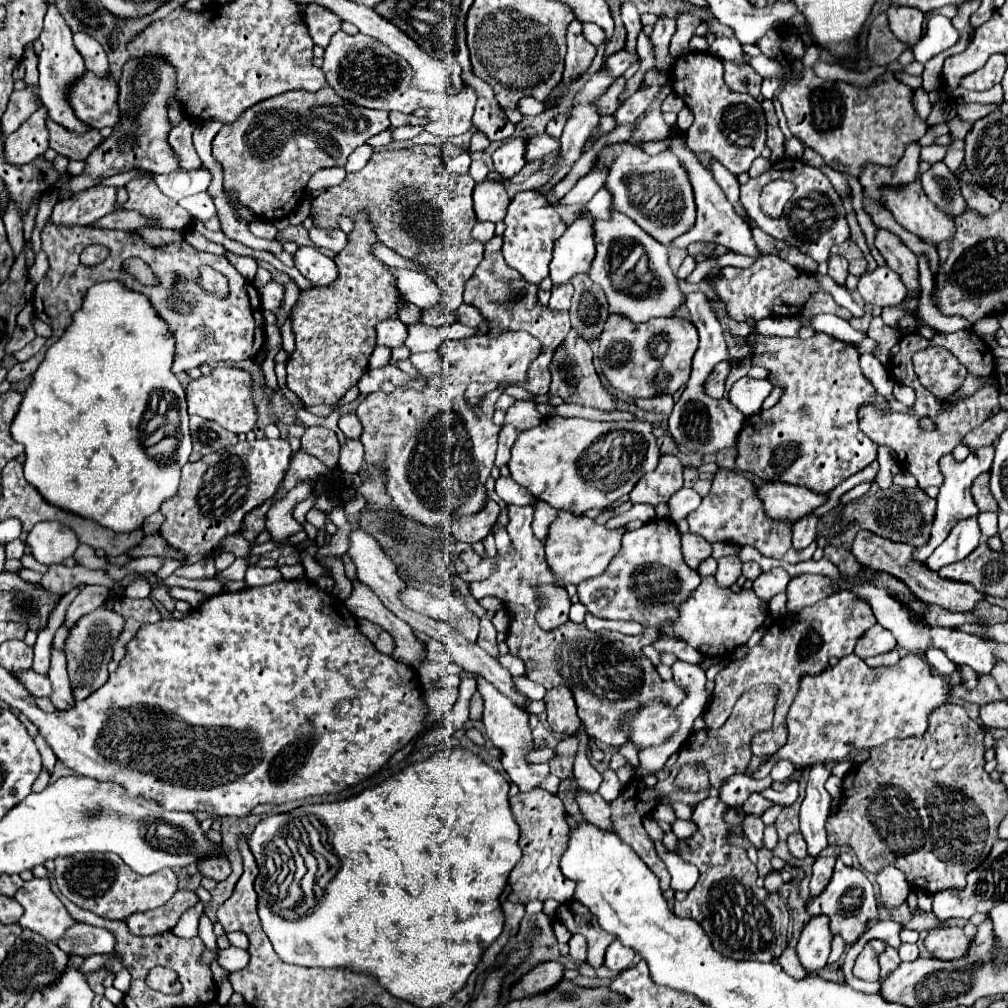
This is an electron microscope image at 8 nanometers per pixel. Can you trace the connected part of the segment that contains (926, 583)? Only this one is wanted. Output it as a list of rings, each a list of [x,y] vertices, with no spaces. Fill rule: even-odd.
[[[859,530],[853,542],[851,552],[855,554],[855,558],[871,570],[883,570],[899,580],[903,580],[917,598],[921,598],[923,602],[929,604],[937,604],[949,612],[969,612],[973,610],[973,606],[983,600],[985,596],[981,592],[977,592],[971,584],[963,584],[963,582],[951,582],[949,578],[939,578],[935,570],[927,570],[923,566],[923,562],[911,562],[911,554],[915,552],[915,546],[909,544],[899,544],[899,542],[891,542],[885,538],[879,538],[877,534],[871,534],[869,530]]]

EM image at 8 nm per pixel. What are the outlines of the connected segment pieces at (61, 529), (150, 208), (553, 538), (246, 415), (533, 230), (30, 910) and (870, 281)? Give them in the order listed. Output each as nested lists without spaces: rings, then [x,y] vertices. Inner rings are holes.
[[[39,522],[25,540],[41,564],[61,564],[79,546],[77,534],[59,522]]]
[[[141,170],[141,174],[143,176],[125,184],[129,198],[121,208],[137,210],[143,218],[153,220],[159,228],[165,228],[165,230],[183,232],[187,226],[191,226],[189,212],[181,210],[177,202],[173,202],[159,190],[155,180],[151,178],[151,172]]]
[[[557,510],[557,518],[551,524],[551,532],[545,540],[545,558],[547,566],[551,566],[551,574],[555,574],[555,582],[563,582],[563,586],[569,584],[581,584],[583,580],[595,578],[603,574],[611,558],[619,552],[621,536],[625,534],[623,528],[619,530],[607,530],[605,526],[595,524],[591,518],[575,518],[569,514],[569,510]]]
[[[227,366],[215,368],[209,376],[191,380],[189,386],[185,388],[189,414],[197,414],[201,418],[213,420],[233,434],[247,434],[249,430],[253,430],[253,426],[257,422],[255,406],[251,400],[251,390],[247,386],[249,382],[251,382],[251,376],[245,370],[227,368]]]
[[[527,190],[517,192],[511,200],[507,214],[505,214],[505,234],[503,234],[503,256],[505,262],[515,268],[527,282],[539,284],[543,278],[549,276],[549,262],[551,250],[555,240],[565,232],[565,222],[553,208],[553,204],[539,192]]]
[[[33,878],[23,884],[23,888],[15,894],[15,900],[25,908],[25,914],[19,918],[19,924],[47,942],[57,944],[67,928],[77,924],[67,908],[59,900],[59,896],[51,890],[49,878]]]
[[[881,266],[875,272],[861,276],[857,290],[867,304],[881,308],[897,306],[907,296],[907,288],[903,286],[899,274],[895,274],[887,266]]]

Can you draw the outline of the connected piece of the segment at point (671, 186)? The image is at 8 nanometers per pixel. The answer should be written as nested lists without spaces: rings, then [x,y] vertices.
[[[617,142],[601,150],[595,166],[607,168],[607,180],[603,188],[611,190],[613,208],[635,220],[663,246],[669,246],[673,238],[685,234],[693,226],[695,202],[691,184],[679,160],[671,152],[665,150],[657,156],[649,156],[629,142]]]

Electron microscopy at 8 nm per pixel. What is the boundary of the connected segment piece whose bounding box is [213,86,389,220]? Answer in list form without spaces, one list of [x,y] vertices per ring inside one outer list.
[[[323,86],[317,92],[289,90],[247,108],[235,122],[225,124],[213,138],[213,158],[223,166],[223,188],[231,190],[231,194],[235,194],[235,198],[243,206],[249,206],[257,216],[267,216],[271,220],[279,218],[281,214],[289,214],[295,208],[295,204],[305,194],[309,178],[317,170],[345,166],[345,160],[357,146],[365,144],[371,136],[387,128],[387,112],[349,104],[347,100],[339,98],[329,86]]]

